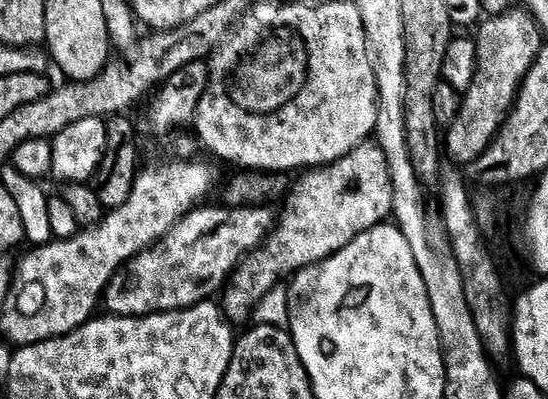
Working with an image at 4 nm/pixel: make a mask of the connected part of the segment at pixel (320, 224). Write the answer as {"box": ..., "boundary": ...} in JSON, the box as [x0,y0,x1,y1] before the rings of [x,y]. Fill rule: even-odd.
{"box":[221,141,393,321],"boundary":[[[367,141],[346,156],[330,164],[313,168],[302,175],[298,183],[291,186],[288,196],[281,206],[274,228],[265,238],[264,244],[255,249],[236,266],[227,280],[221,296],[222,312],[230,321],[249,317],[252,308],[280,282],[290,276],[315,265],[348,246],[359,234],[385,222],[393,214],[393,175],[388,157],[383,148],[374,141]]]}

